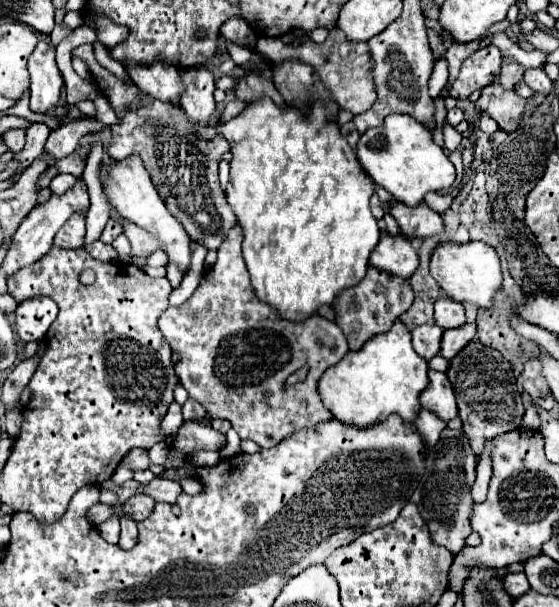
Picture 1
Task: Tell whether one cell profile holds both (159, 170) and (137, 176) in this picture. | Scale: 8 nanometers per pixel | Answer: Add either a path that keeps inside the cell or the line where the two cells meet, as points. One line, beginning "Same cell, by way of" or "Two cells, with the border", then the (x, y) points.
Two cells, with the border (115, 162), (121, 162), (133, 155), (138, 155), (142, 159), (144, 168), (150, 174), (150, 178), (158, 194), (160, 194), (160, 198), (162, 198)

